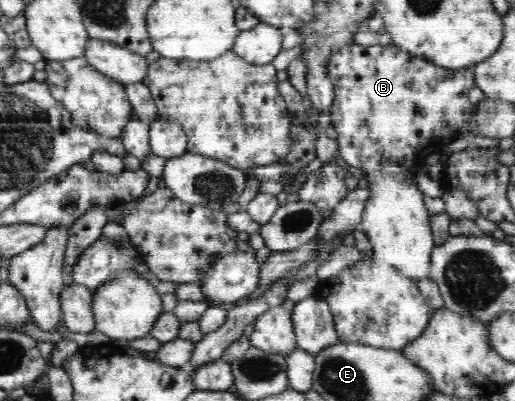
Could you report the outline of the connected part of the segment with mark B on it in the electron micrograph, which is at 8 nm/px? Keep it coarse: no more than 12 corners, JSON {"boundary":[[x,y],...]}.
{"boundary":[[331,53],[338,154],[364,171],[374,262],[435,248],[415,175],[461,135],[474,67]]}

